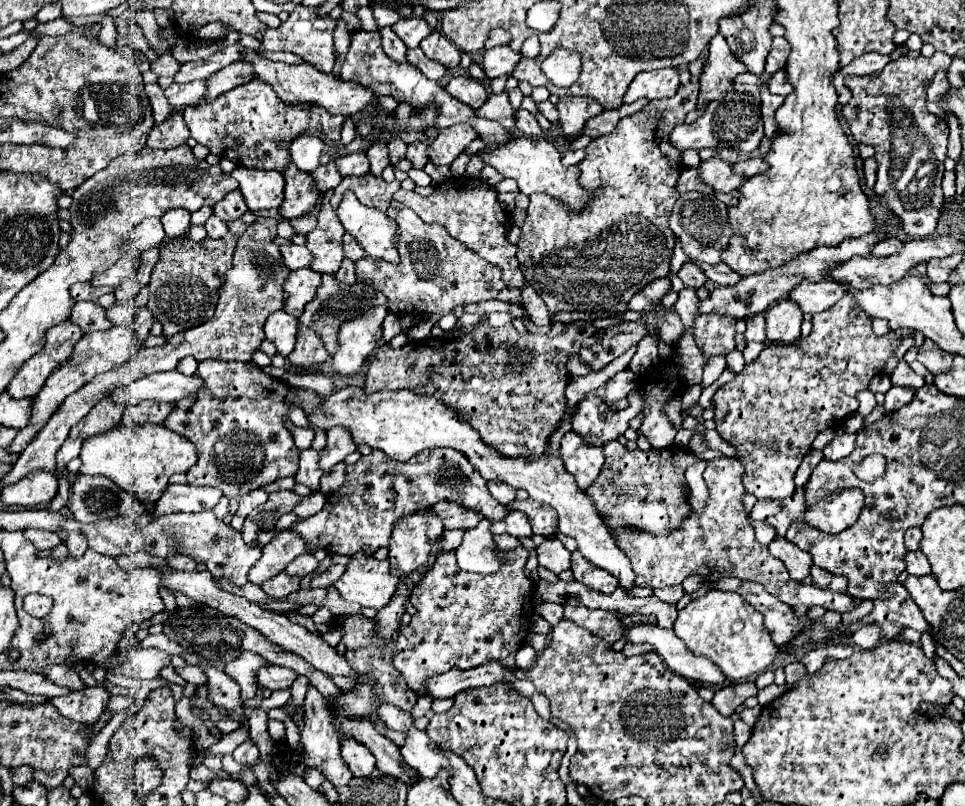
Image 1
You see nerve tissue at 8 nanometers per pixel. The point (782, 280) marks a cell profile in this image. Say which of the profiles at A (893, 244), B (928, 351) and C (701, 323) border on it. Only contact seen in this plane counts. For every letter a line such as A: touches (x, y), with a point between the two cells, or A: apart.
A: touches (876, 243)
B: apart
C: touches (720, 315)

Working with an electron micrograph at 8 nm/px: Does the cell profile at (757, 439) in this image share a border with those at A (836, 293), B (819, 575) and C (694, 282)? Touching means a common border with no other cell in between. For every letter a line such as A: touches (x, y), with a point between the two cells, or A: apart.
A: touches (831, 306)
B: apart
C: apart

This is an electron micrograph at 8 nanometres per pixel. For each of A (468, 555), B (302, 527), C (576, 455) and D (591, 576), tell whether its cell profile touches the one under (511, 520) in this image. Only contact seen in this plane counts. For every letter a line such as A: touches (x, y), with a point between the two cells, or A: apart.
A: touches (490, 529)
B: touches (501, 519)
C: apart
D: apart

